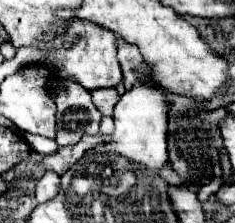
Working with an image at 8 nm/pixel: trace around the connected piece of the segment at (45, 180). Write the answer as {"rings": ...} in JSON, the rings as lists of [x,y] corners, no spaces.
{"rings":[[[46,171],[36,183],[36,199],[38,199],[38,203],[54,199],[58,195],[58,189],[60,189],[60,177],[54,171]]]}

